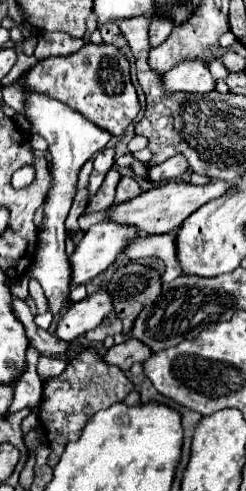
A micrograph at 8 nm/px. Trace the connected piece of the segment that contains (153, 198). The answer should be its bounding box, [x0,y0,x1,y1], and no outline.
[107,180,229,234]

